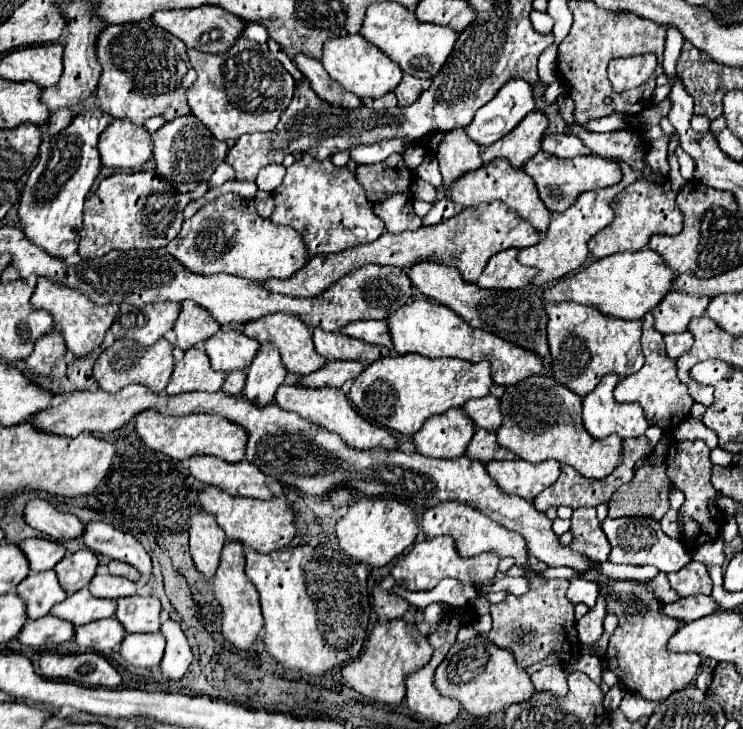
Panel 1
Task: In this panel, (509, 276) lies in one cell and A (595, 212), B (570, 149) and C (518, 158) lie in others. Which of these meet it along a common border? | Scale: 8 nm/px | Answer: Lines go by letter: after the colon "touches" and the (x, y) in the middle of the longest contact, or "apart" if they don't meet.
A: touches (527, 266)
B: apart
C: apart

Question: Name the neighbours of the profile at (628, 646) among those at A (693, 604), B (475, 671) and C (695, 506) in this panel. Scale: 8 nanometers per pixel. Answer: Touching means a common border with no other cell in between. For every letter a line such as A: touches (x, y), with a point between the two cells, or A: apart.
A: touches (668, 616)
B: apart
C: apart

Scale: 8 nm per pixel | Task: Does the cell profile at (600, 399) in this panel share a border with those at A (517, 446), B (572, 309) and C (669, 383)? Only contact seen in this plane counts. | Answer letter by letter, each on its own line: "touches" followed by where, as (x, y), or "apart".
A: touches (589, 433)
B: touches (600, 381)
C: touches (630, 402)

